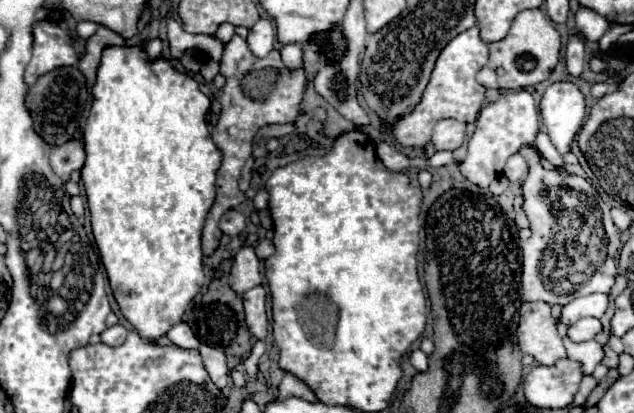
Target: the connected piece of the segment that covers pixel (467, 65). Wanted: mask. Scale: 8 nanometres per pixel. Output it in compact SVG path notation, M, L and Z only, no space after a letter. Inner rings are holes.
M472 26L470 30L462 32L454 40L450 40L446 44L444 52L440 52L440 56L436 60L436 68L430 78L430 84L428 84L420 104L414 108L414 112L410 116L406 116L404 120L398 120L392 126L392 134L400 146L424 148L430 142L432 126L438 120L454 118L460 122L474 122L478 118L486 88L476 82L476 74L488 62L488 46L480 40L478 32L480 30L476 26Z

